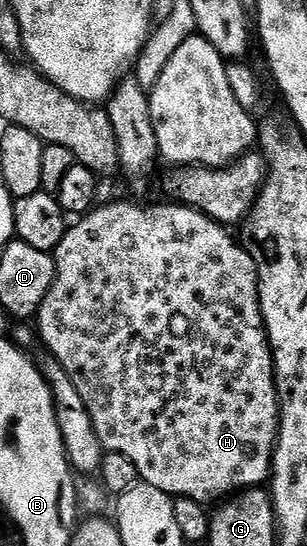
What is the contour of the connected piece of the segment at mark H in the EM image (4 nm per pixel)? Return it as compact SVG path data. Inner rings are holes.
M131 201L100 204L68 228L53 254L55 278L37 314L38 340L41 345L43 341L48 349L46 352L57 358L69 379L73 379L104 450L133 459L133 467L137 467L142 484L157 487L171 494L172 498L188 497L204 503L218 502L244 489L262 486L271 476L271 457L275 453L275 441L279 438L279 396L271 344L267 342L267 329L259 306L259 272L255 260L236 238L235 242L227 234L230 232L224 226L212 217L206 217L199 209L182 203L143 205L147 203Z

